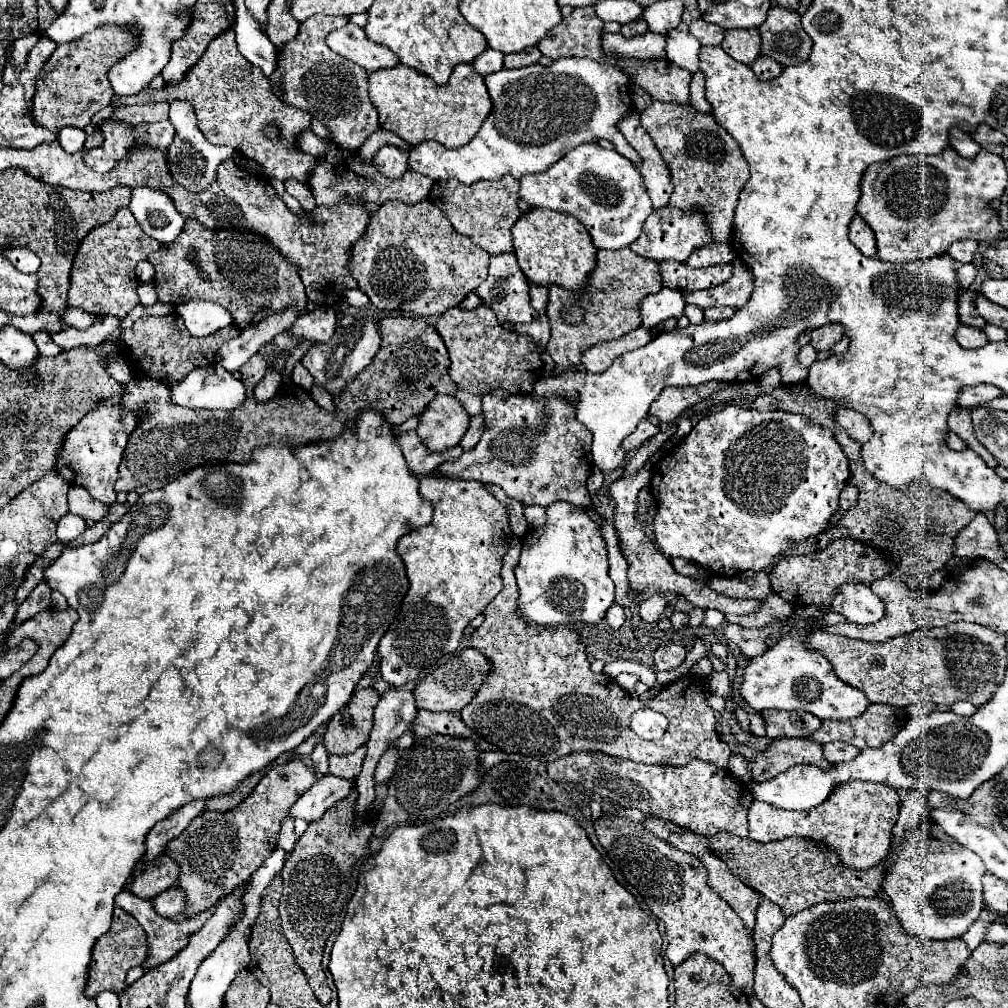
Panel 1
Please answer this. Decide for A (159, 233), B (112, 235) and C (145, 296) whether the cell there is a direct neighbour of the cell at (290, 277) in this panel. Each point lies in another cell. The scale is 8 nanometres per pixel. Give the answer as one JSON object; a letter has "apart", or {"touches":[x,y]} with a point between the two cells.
{"A":{"touches":[178,234]},"B":{"touches":[153,252]},"C":{"touches":[155,291]}}

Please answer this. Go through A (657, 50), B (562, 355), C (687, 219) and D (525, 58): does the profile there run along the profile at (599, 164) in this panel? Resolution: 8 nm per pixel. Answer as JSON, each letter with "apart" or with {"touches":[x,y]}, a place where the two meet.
{"A":{"touches":[558,160]},"B":{"touches":[612,249]},"C":{"touches":[642,227]},"D":"apart"}

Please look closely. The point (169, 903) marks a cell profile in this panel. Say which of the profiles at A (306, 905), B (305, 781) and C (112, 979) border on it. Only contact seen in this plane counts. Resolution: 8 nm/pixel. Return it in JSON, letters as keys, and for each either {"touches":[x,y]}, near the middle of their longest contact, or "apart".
{"A":"apart","B":{"touches":[185,896]},"C":"apart"}

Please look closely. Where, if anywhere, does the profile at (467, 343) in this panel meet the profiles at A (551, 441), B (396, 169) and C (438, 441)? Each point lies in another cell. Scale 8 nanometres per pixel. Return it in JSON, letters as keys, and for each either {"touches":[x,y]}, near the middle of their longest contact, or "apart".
{"A":{"touches":[504,391]},"B":"apart","C":{"touches":[462,406]}}

